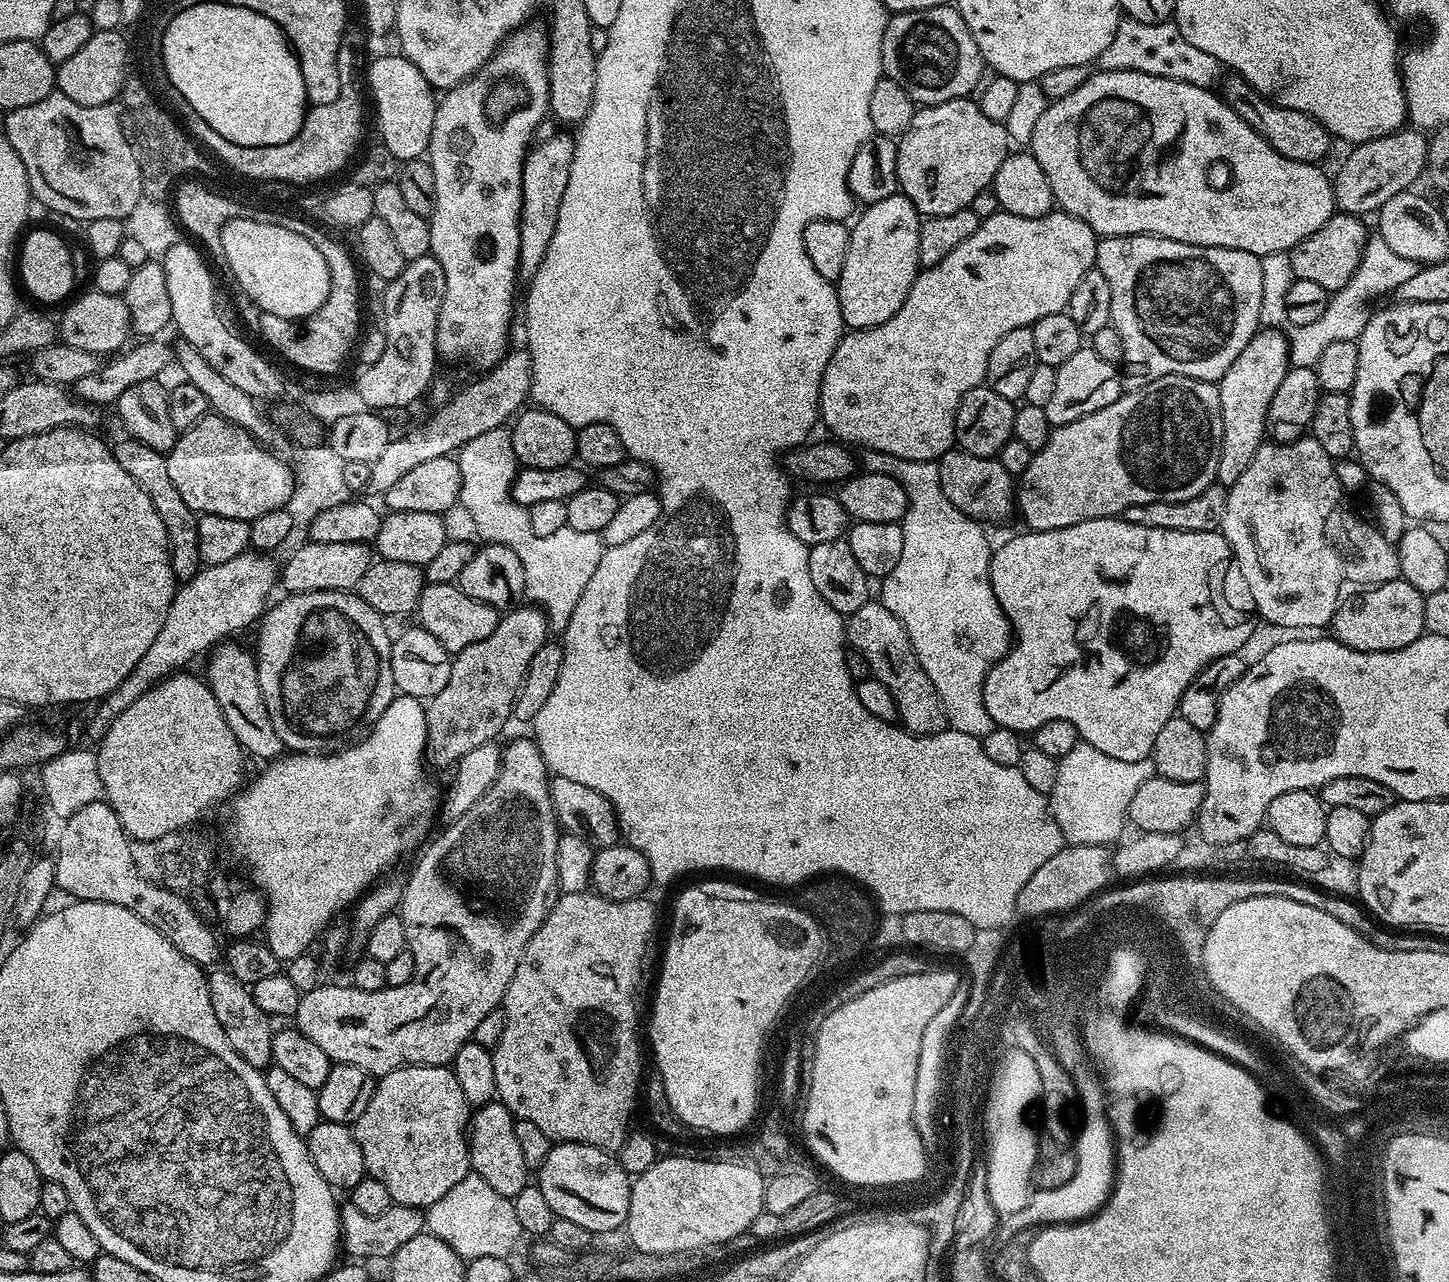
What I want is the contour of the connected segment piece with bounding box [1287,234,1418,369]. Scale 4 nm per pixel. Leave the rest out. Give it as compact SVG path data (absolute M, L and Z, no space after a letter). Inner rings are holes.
M1378 234L1369 235L1364 241L1362 262L1358 264L1358 270L1354 270L1354 278L1350 278L1350 282L1346 282L1346 286L1342 286L1338 291L1329 295L1326 311L1315 322L1310 322L1310 326L1292 328L1287 333L1289 365L1293 368L1308 367L1315 369L1318 358L1322 356L1322 350L1326 350L1326 346L1330 346L1330 342L1359 341L1366 323L1366 311L1364 312L1364 307L1371 300L1376 300L1379 296L1386 295L1387 292L1388 295L1395 293L1396 288L1402 286L1402 282L1407 282L1413 277L1417 267L1417 264L1410 262L1410 258L1401 258L1400 255L1394 254L1394 250L1390 250L1390 246L1386 246L1386 242Z

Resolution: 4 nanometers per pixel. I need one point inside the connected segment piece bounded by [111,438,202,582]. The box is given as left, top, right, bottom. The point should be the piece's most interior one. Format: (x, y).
(149, 468)

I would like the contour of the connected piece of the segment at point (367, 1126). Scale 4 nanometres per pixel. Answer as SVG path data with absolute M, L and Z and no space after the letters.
M410 1064L379 1077L370 1102L366 1102L366 1110L362 1110L356 1119L354 1131L358 1146L362 1146L367 1175L378 1178L378 1182L386 1186L393 1204L426 1210L438 1202L442 1194L458 1186L462 1178L470 1175L470 1106L451 1067L442 1064Z

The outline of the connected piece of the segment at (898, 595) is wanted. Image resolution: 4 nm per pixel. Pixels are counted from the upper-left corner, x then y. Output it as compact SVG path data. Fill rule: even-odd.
M873 448L863 449L858 460L863 471L893 476L902 490L906 490L908 499L908 509L899 523L902 530L902 558L898 558L898 566L894 566L894 570L883 577L881 584L884 585L880 588L879 603L884 604L886 610L890 610L890 614L898 618L898 622L902 622L910 638L910 646L922 670L926 670L926 678L930 678L930 682L934 682L934 690L938 690L949 725L962 734L982 738L990 734L994 727L984 701L984 679L1014 643L1012 625L1009 624L990 582L990 562L994 548L993 545L988 545L985 525L962 514L962 510L958 510L954 502L946 498L937 461L907 460Z

